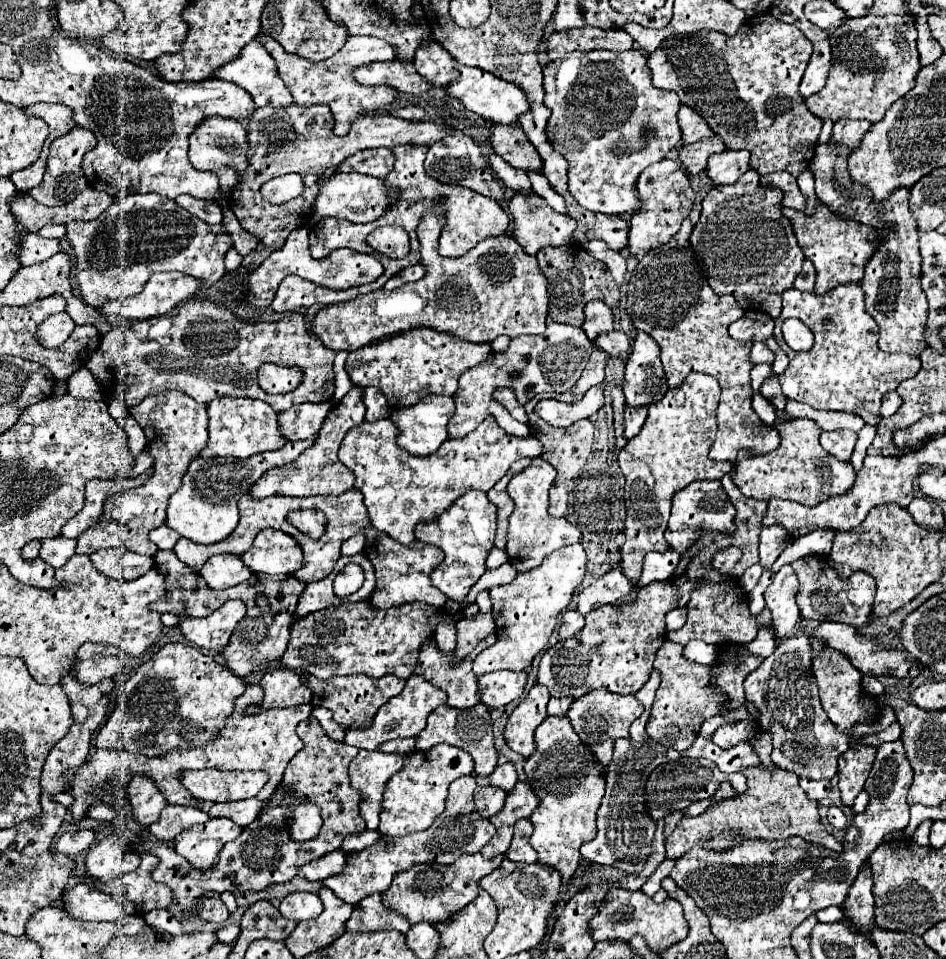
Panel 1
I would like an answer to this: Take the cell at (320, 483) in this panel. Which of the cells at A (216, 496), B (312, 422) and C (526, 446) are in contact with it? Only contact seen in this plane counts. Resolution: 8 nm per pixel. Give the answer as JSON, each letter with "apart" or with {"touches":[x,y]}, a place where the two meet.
{"A":{"touches":[284,464]},"B":{"touches":[325,418]},"C":{"touches":[340,460]}}

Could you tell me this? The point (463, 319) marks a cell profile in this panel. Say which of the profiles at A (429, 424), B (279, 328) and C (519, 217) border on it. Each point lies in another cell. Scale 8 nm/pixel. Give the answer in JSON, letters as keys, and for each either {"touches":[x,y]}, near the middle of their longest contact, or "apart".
{"A":"apart","B":{"touches":[319,339]},"C":{"touches":[520,245]}}

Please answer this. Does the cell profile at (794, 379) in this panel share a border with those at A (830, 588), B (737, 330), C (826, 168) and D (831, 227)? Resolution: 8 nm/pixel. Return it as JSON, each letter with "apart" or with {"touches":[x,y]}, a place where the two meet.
{"A":"apart","B":{"touches":[773,327]},"C":{"touches":[879,328]},"D":{"touches":[836,285]}}

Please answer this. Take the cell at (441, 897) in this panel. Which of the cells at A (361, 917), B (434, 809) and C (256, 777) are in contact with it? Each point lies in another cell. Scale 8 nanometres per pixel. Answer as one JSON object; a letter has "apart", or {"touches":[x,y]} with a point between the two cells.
{"A":{"touches":[395,910]},"B":"apart","C":"apart"}

